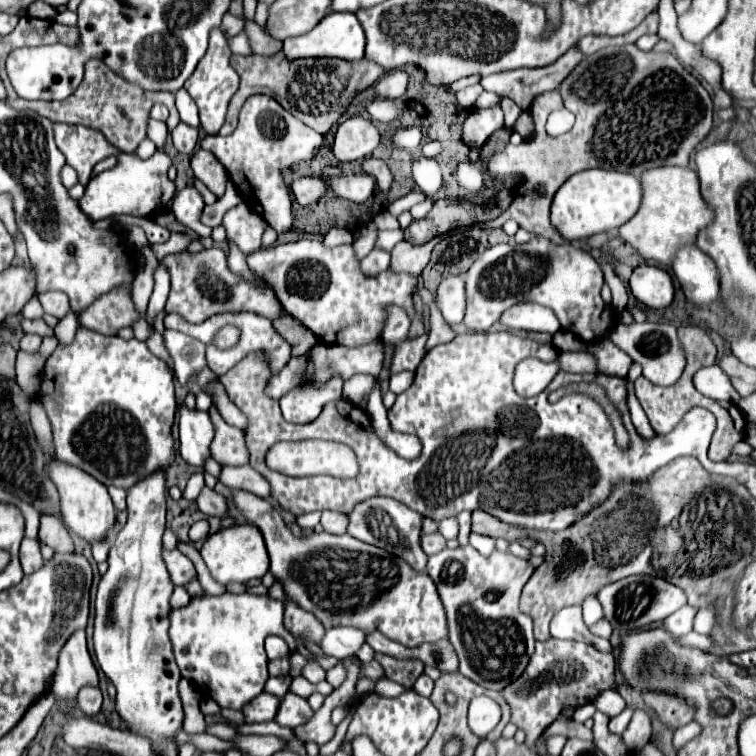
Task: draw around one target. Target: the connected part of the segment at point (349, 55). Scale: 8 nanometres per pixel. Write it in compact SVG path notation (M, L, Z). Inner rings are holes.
M332 12L318 22L308 34L288 38L284 42L282 52L286 54L286 60L298 60L298 58L340 58L340 60L360 60L364 56L366 36L364 30L356 18L356 14L350 12Z

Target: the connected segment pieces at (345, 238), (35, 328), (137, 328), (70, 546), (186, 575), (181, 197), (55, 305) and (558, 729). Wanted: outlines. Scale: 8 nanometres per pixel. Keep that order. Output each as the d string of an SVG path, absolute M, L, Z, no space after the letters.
M332 228L326 236L324 236L324 244L326 246L338 246L338 244L352 244L352 232L348 230L340 230L340 228Z
M22 320L24 332L36 332L40 336L54 336L54 330L44 320Z
M144 320L136 321L131 327L134 331L135 338L140 341L146 341L146 338L151 334L150 325Z
M42 516L40 518L40 534L38 538L46 542L54 552L74 552L74 542L64 528L64 524L54 516Z
M178 550L164 552L164 562L166 562L168 574L170 574L170 580L174 582L174 586L186 586L190 580L196 578L194 564Z
M186 186L184 190L176 192L176 196L172 198L172 212L174 212L176 220L186 224L188 228L196 230L202 238L208 238L212 228L200 224L202 210L204 210L204 202L202 202L200 194L192 186Z
M44 292L44 294L38 294L38 300L40 300L44 312L52 314L56 318L64 318L70 310L68 298L62 292Z
M570 720L570 722L552 722L552 724L546 728L546 732L542 734L542 738L544 738L544 736L552 736L552 734L562 734L562 736L566 736L566 738L576 736L576 738L584 738L584 740L594 740L592 730L586 728L584 724L574 722L574 720Z

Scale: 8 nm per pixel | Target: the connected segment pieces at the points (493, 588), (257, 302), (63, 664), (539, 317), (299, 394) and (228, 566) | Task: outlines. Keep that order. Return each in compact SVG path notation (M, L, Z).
M460 546L460 548L446 548L434 556L428 558L428 576L434 580L440 600L446 610L446 624L448 624L448 638L460 658L460 672L470 678L472 682L486 686L488 690L504 690L510 682L514 682L522 670L526 668L530 656L534 654L534 634L532 634L532 622L526 614L518 610L518 600L524 584L534 574L534 566L524 560L516 558L508 552L494 550L492 556L482 556L472 546Z
M206 250L206 252L180 252L170 254L162 262L166 262L170 276L172 276L172 288L166 302L166 312L176 312L184 316L188 322L204 322L212 314L220 312L256 312L270 320L280 316L280 302L272 288L266 284L266 288L258 288L252 284L246 284L236 274L232 274L226 266L226 254L222 250Z
M80 630L78 634L72 634L60 652L52 694L56 702L74 700L78 690L84 686L98 686L98 672L86 648L86 634Z
M522 302L508 308L506 314L500 316L500 324L510 330L548 332L548 334L556 334L560 330L560 322L554 316L554 312L534 302Z
M332 376L322 386L316 386L314 382L294 386L280 398L284 420L292 424L308 424L316 420L324 404L342 398L342 382L340 376Z
M236 524L236 526L230 526L230 528L218 530L216 534L206 538L200 554L202 554L210 574L222 586L226 586L228 582L242 582L244 584L252 578L262 578L270 568L264 538L254 524Z

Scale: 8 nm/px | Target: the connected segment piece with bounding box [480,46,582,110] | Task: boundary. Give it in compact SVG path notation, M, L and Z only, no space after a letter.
M578 46L570 48L562 58L544 66L544 68L518 68L510 72L490 74L480 80L484 90L494 92L498 96L512 98L522 110L530 108L532 98L546 90L556 90L558 82L574 70L574 66L582 60L582 52Z

